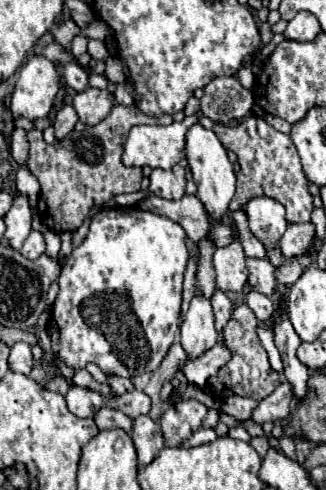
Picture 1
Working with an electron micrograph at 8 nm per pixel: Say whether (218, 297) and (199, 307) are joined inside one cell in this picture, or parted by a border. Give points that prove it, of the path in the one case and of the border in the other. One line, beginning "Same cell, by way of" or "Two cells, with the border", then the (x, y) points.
Two cells, with the border (210, 299), (215, 318), (216, 330), (220, 334)

